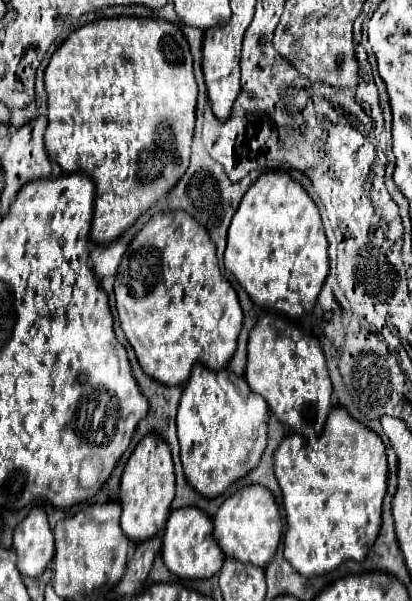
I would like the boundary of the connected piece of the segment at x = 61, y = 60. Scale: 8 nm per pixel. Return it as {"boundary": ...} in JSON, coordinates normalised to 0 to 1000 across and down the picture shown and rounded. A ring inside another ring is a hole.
{"boundary":[[[330,28],[233,32],[184,48],[136,82],[107,135],[117,155],[112,251],[150,285],[209,288],[228,301],[233,338],[218,394],[238,408],[262,408],[316,381],[388,328],[408,324],[456,281],[481,158],[461,78],[442,52],[408,35]]]}

